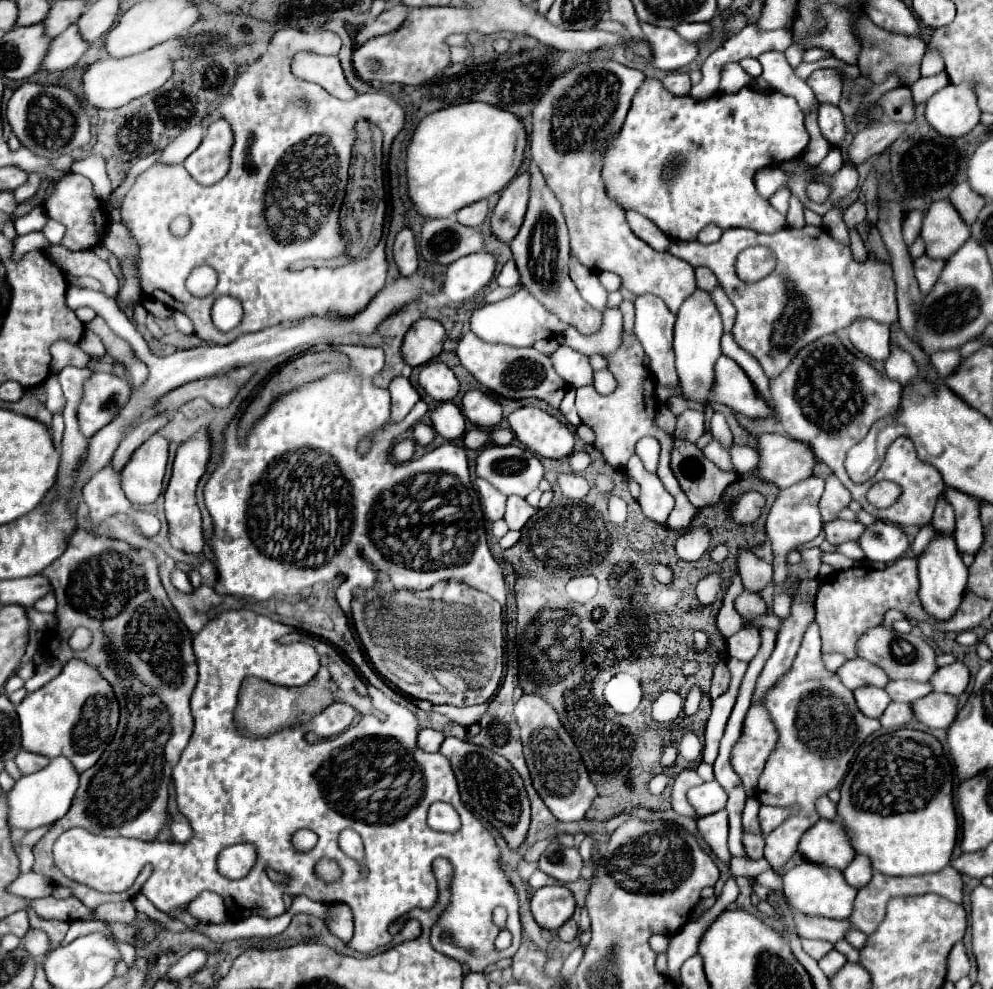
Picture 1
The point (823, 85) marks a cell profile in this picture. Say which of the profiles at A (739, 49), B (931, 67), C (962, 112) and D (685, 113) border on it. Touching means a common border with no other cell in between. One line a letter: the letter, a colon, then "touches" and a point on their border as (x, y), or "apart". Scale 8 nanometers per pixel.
A: apart
B: apart
C: apart
D: apart

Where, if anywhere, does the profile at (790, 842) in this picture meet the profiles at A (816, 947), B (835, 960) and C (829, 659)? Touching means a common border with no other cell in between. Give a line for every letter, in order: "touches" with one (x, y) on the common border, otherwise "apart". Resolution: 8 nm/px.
A: apart
B: apart
C: touches (824, 665)

